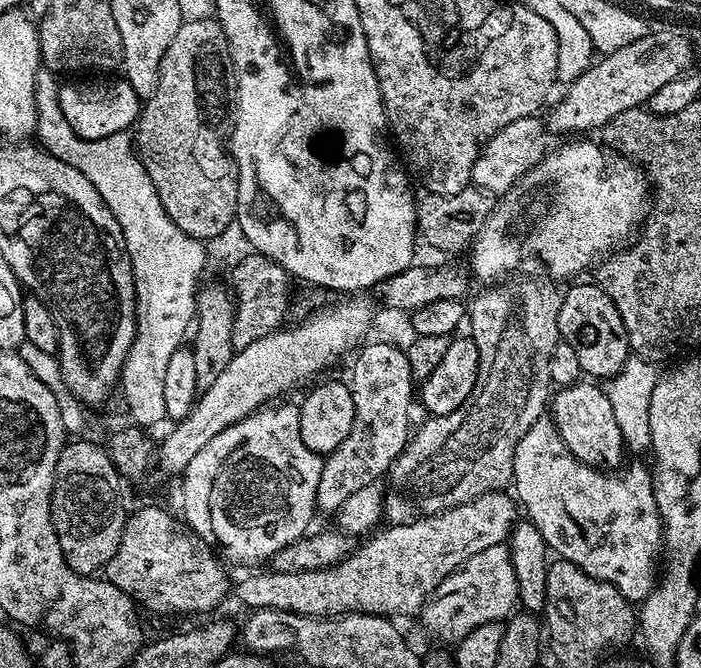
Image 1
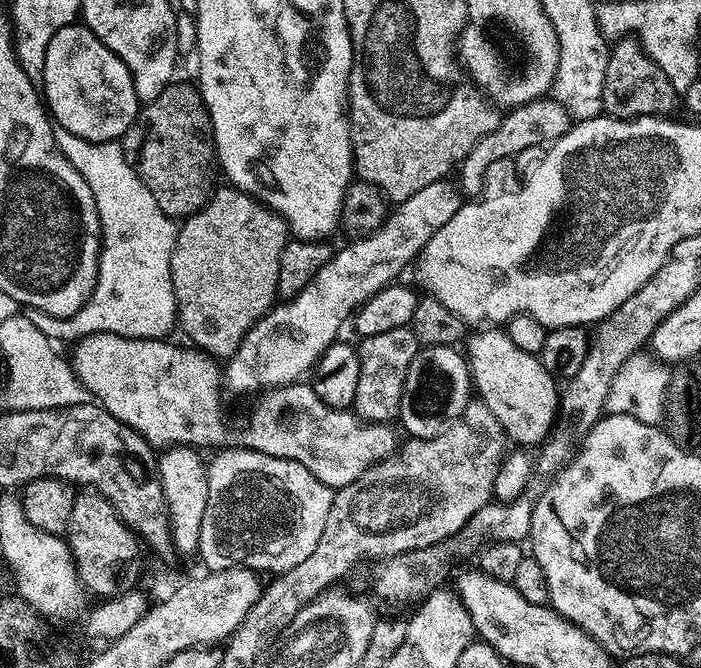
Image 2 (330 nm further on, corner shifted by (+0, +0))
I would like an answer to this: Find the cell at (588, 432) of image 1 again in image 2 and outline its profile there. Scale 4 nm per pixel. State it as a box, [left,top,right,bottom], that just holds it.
[467,330,558,445]

